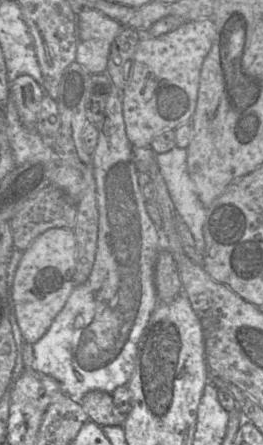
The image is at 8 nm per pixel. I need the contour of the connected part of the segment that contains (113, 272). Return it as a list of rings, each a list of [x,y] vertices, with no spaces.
[[[113,86],[106,103],[105,117],[95,124],[99,130],[99,138],[92,161],[99,226],[92,271],[84,283],[74,287],[47,332],[33,344],[32,368],[56,379],[63,392],[76,402],[81,402],[90,391],[100,390],[111,394],[115,388],[127,386],[135,366],[138,342],[158,305],[154,268],[157,254],[161,250],[159,229],[146,211],[146,200],[138,183],[135,147],[127,137],[123,118],[122,92]]]

